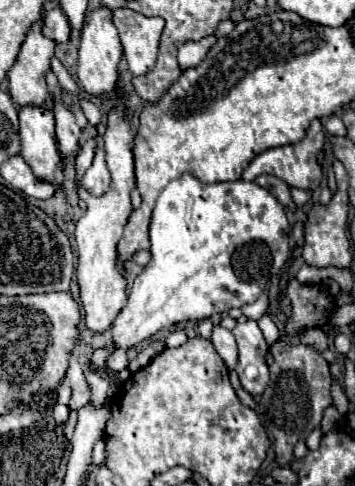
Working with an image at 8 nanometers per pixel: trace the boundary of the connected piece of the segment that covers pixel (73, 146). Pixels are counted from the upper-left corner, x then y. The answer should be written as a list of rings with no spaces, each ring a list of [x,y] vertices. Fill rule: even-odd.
[[[55,103],[53,113],[55,113],[55,123],[57,123],[59,151],[61,151],[63,159],[75,159],[75,155],[79,151],[79,133],[81,133],[81,129],[77,127],[73,113],[63,103]]]

